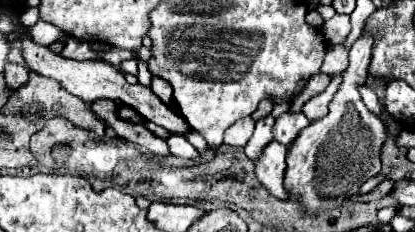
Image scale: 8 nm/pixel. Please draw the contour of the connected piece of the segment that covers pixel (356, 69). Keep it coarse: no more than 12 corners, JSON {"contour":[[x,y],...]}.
{"contour":[[372,34],[350,48],[330,112],[288,148],[286,188],[338,208],[380,174],[386,128],[364,106]]}

